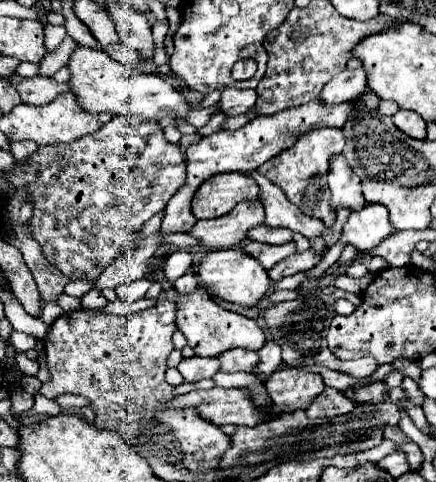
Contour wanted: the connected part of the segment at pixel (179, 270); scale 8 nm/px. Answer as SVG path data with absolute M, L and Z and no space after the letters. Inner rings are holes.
M179 249L175 253L171 253L167 257L165 263L165 277L169 283L175 283L175 279L179 279L187 269L191 267L191 251L189 249Z

